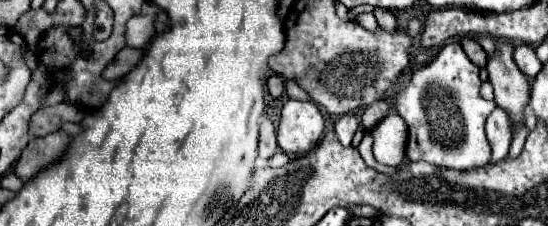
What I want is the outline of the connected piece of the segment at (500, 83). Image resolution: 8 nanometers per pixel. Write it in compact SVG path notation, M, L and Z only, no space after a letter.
M497 42L497 52L489 58L487 72L495 90L495 104L509 114L513 128L517 128L523 122L523 110L529 102L529 80L513 64L513 46L509 42Z

